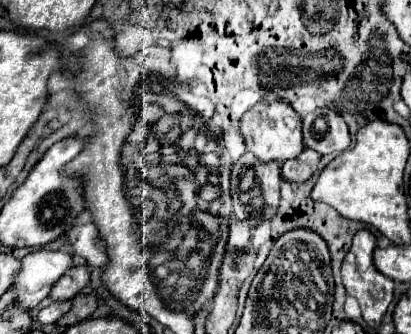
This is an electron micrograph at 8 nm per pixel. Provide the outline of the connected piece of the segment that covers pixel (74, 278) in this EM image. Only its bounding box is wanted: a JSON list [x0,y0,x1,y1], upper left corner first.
[50,266,90,302]

